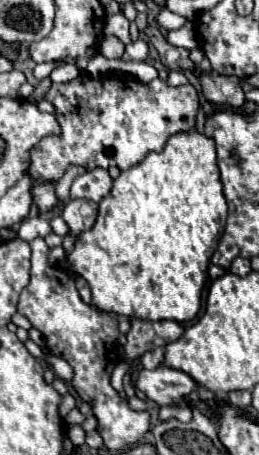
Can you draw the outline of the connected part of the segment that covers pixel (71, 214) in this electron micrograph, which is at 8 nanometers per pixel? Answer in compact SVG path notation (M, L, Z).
M71 200L71 202L65 204L61 216L69 224L69 228L71 228L71 234L65 236L65 240L63 240L65 254L69 254L73 250L73 246L75 246L75 236L79 232L89 230L95 224L97 204L91 202L91 200Z

